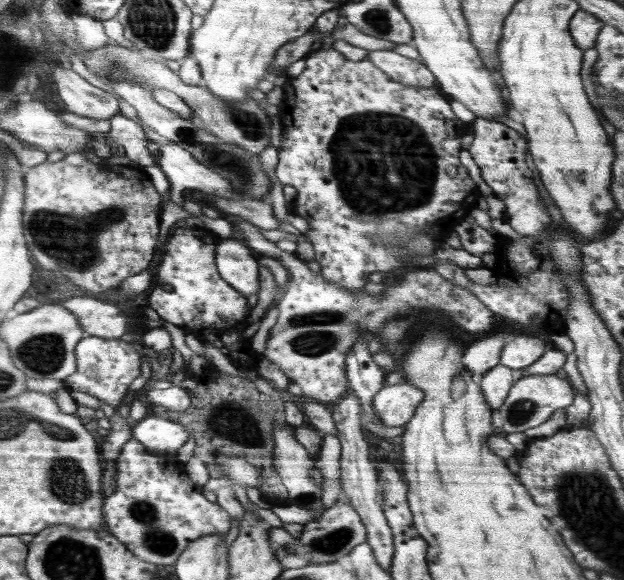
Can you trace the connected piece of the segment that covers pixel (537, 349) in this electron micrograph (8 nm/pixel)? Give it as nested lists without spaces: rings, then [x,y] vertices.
[[[518,335],[504,345],[500,365],[519,370],[536,362],[551,347],[545,340],[530,335]]]

